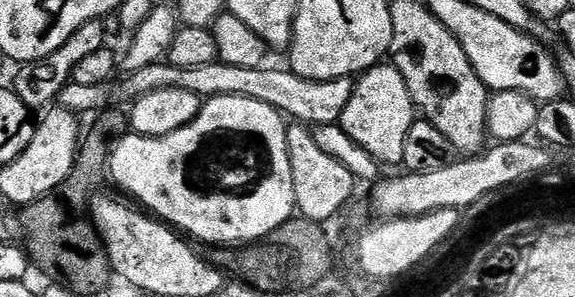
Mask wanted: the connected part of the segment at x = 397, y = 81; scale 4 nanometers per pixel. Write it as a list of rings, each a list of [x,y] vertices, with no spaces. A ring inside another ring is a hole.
[[[380,63],[366,70],[354,82],[349,103],[345,103],[345,111],[339,116],[337,124],[357,147],[367,151],[380,166],[396,165],[399,167],[405,159],[405,138],[409,136],[409,127],[413,127],[415,120],[417,120],[417,110],[401,71],[397,71],[390,63]]]

